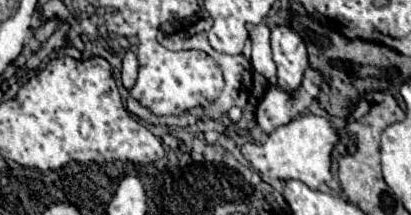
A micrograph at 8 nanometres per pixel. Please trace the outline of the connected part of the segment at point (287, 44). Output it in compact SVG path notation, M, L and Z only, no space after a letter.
M275 26L271 30L271 50L277 64L277 80L283 90L297 90L303 72L307 70L307 48L303 38L289 26Z

